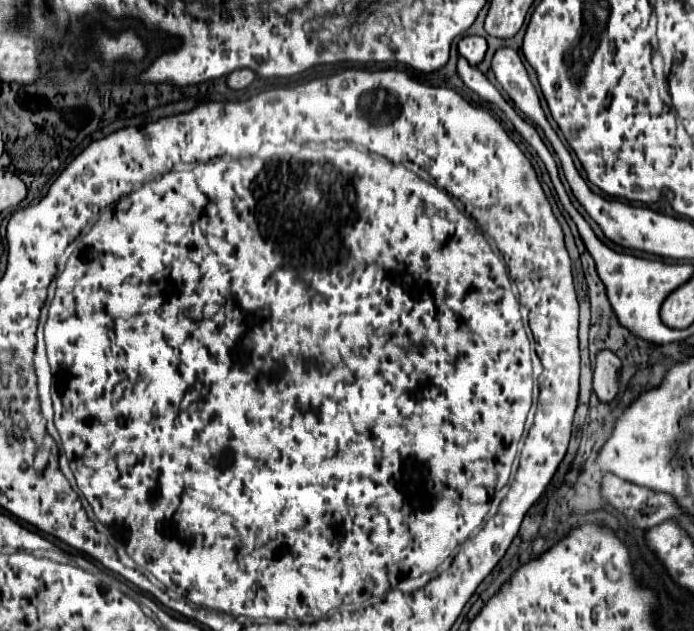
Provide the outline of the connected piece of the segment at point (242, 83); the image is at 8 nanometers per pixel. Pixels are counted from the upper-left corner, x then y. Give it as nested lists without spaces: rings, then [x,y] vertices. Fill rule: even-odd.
[[[238,69],[238,71],[234,71],[234,73],[228,75],[228,81],[226,81],[226,83],[228,83],[230,89],[244,89],[244,87],[248,87],[254,79],[256,79],[256,73],[254,73],[254,71]]]

